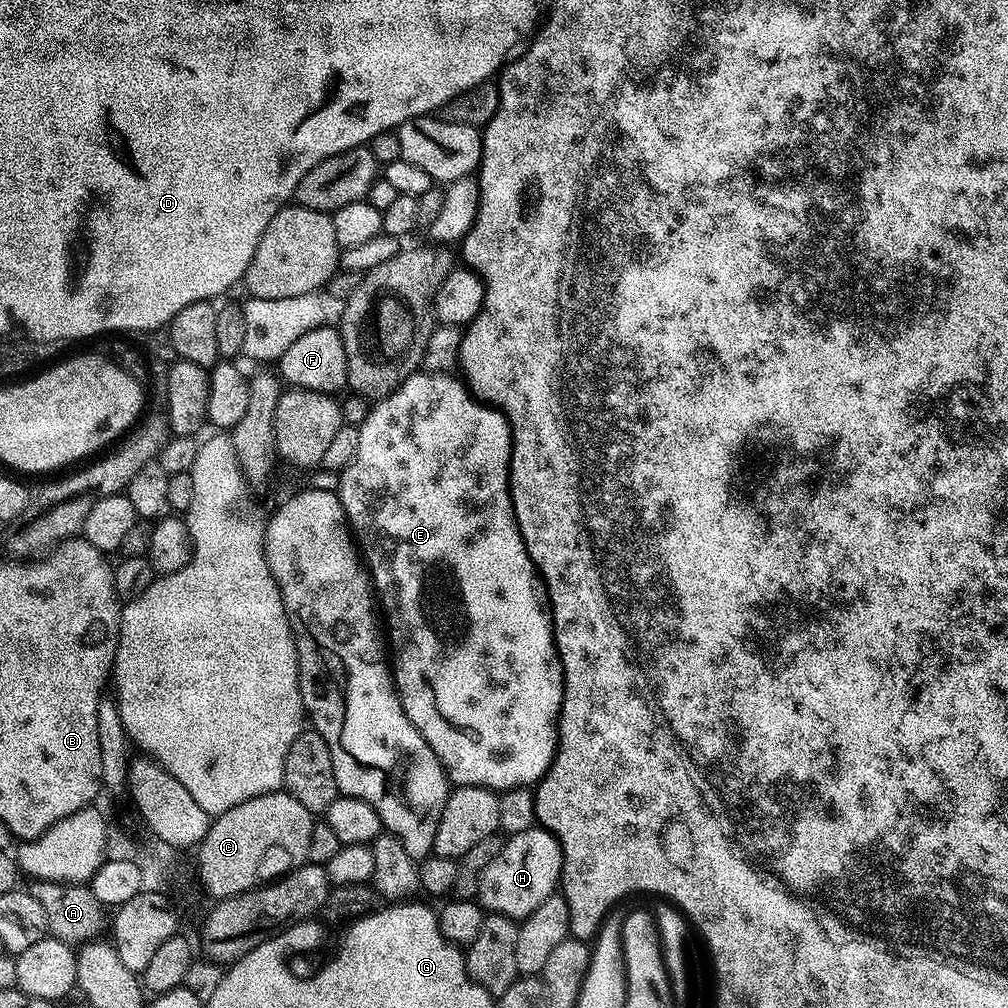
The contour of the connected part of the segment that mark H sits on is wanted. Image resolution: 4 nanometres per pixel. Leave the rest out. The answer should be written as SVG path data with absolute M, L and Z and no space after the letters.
M529 826L521 832L513 832L505 839L498 858L494 858L482 872L478 903L497 916L509 916L517 922L525 920L557 891L561 870L560 843L547 828Z

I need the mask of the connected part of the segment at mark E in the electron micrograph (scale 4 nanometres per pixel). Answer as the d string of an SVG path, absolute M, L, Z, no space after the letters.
M418 370L413 376L406 378L406 382L402 382L398 386L398 390L391 392L384 400L375 401L367 409L367 416L358 424L360 433L356 436L356 453L353 454L352 461L339 473L338 495L344 507L344 513L348 516L348 527L354 533L354 539L359 551L362 553L362 559L367 571L370 573L372 586L375 595L378 597L379 607L382 609L383 615L384 612L388 615L388 624L386 620L386 640L390 645L392 679L396 685L396 695L399 696L402 702L402 710L406 714L406 718L410 718L410 722L418 730L418 734L422 734L422 738L426 738L430 750L434 750L434 754L438 754L438 758L444 767L444 773L448 775L448 779L453 785L482 786L483 788L490 788L493 792L499 794L507 790L507 788L527 788L535 785L544 777L546 770L552 764L553 758L556 757L556 729L560 718L562 698L564 697L564 671L560 665L560 656L556 653L556 641L552 635L549 613L542 603L541 593L540 596L536 593L538 573L532 566L532 559L526 550L524 539L520 536L516 515L512 509L512 491L508 489L508 466L512 462L512 429L509 428L508 420L503 412L475 399L463 379L456 377L455 380L454 377L455 375L446 372Z

